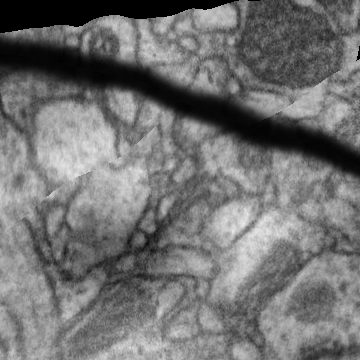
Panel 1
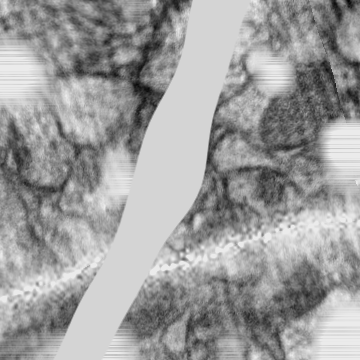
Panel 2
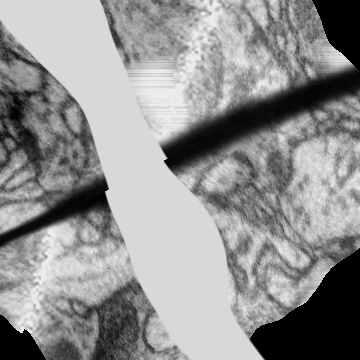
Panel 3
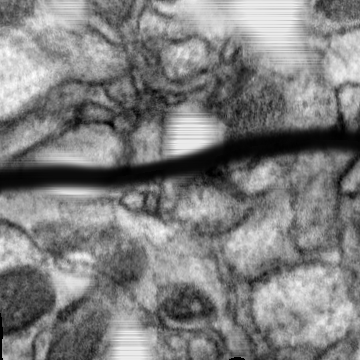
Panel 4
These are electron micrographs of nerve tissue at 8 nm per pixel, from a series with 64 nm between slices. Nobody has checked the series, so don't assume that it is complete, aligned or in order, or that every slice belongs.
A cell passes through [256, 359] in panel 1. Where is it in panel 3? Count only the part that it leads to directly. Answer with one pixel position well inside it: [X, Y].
[87, 276]

